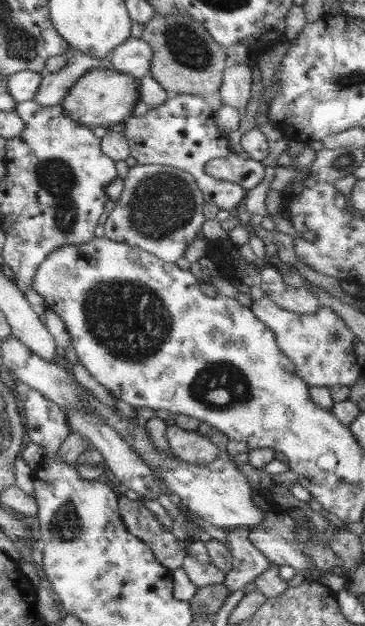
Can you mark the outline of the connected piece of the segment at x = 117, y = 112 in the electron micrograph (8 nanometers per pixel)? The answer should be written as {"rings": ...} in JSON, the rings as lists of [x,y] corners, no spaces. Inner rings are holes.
{"rings":[[[93,68],[77,78],[77,82],[71,86],[71,90],[67,90],[67,96],[60,104],[68,118],[93,129],[108,128],[111,124],[131,119],[139,100],[139,77],[117,72],[113,68]]]}

